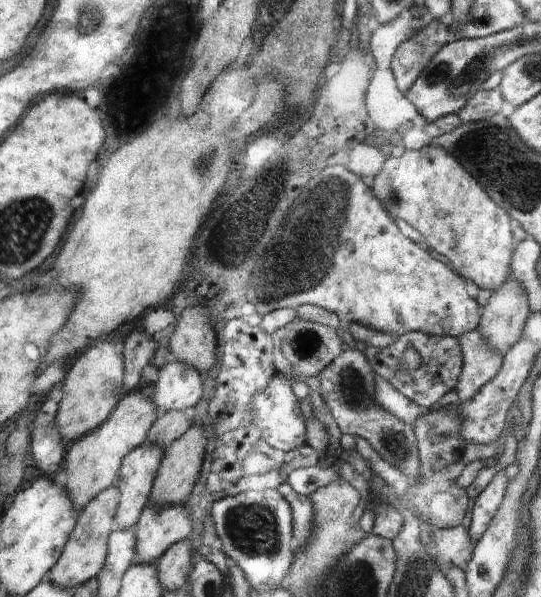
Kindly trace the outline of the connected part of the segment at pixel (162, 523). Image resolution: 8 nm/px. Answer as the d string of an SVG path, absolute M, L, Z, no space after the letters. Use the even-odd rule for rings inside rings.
M151 504L136 523L136 550L139 562L153 562L175 542L191 533L191 519L186 507Z

